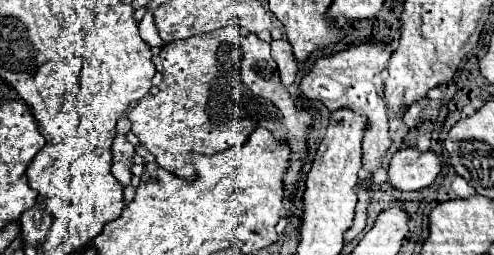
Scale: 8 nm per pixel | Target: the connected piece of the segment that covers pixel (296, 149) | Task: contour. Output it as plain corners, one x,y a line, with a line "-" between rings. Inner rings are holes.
221,28
165,44
159,58
163,62
159,92
143,98
139,108
129,112
131,132
155,156
155,162
181,178
191,178
195,172
187,162
187,152
223,152
231,146
245,144
253,128
269,128
279,140
285,138
291,144
293,156
285,176
285,216
295,216
289,194
295,192
299,180
303,166
301,152
305,152
307,128
313,118
309,112
299,112
295,98
279,84
279,72
269,54
269,44
245,28

